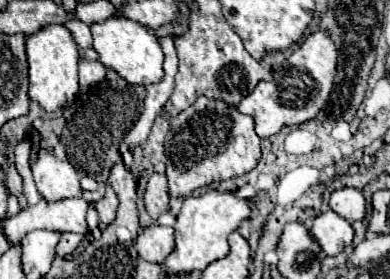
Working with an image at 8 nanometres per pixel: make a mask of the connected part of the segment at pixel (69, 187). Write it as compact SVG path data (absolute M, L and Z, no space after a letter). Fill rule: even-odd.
M42 149L38 153L38 161L32 167L34 183L40 197L48 203L80 197L80 173L68 163L58 161L52 151Z

